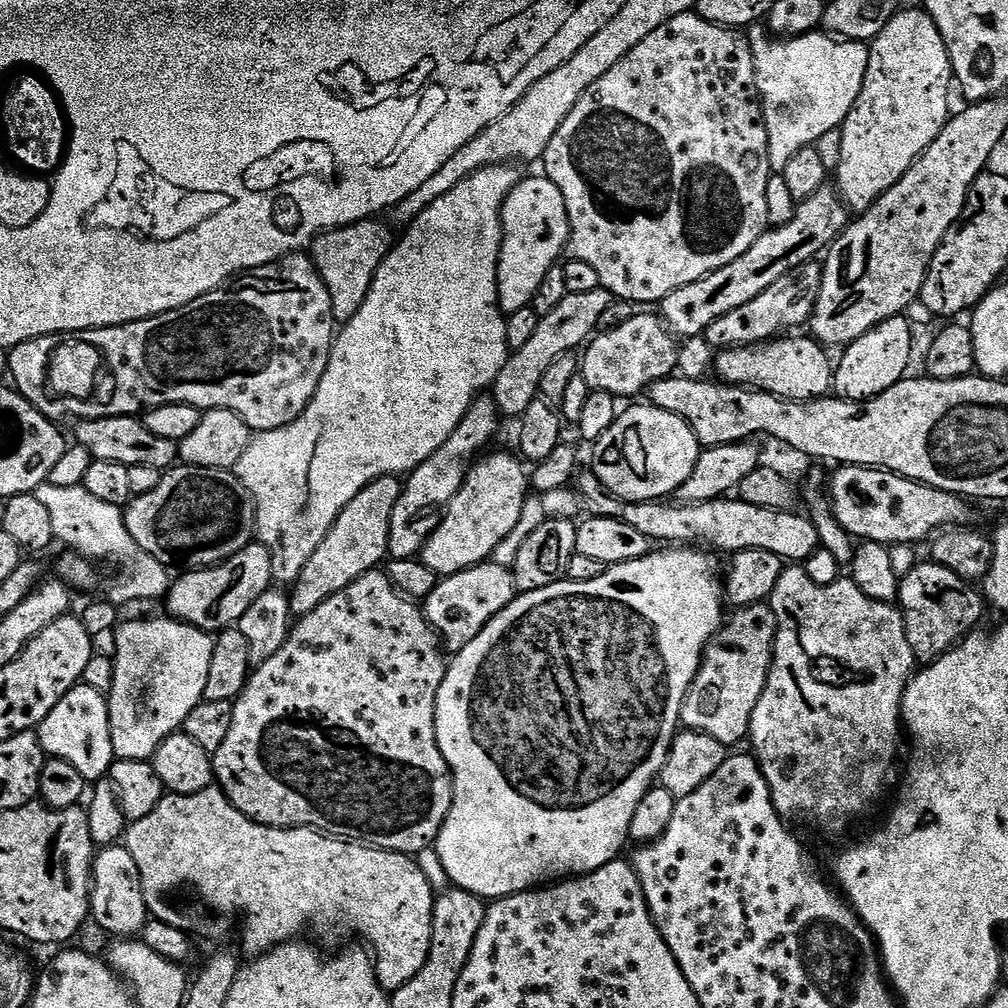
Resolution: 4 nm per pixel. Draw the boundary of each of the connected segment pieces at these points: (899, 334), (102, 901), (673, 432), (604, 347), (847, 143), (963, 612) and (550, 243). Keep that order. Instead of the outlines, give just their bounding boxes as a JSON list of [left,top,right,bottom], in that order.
[[834,315,914,400],[91,846,150,938],[590,402,702,504],[582,314,680,398],[834,8,954,214],[899,562,986,662],[498,174,568,314]]

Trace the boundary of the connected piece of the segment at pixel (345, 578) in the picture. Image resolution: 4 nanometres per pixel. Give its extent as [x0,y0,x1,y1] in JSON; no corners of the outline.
[291,474,401,618]

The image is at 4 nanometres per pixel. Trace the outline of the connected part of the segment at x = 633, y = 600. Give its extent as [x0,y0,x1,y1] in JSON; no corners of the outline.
[434,546,726,902]

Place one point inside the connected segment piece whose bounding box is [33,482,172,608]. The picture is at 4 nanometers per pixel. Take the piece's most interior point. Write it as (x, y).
(96, 530)

